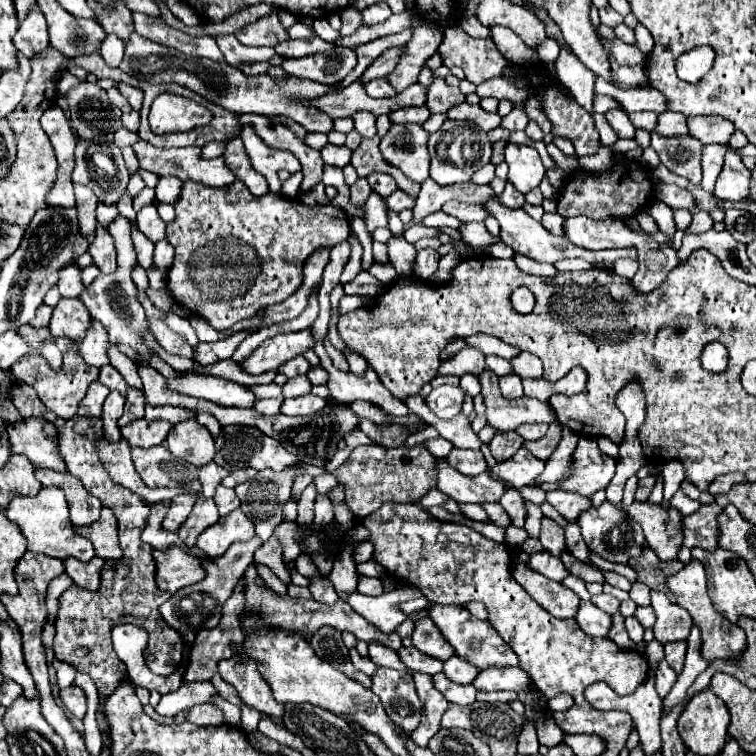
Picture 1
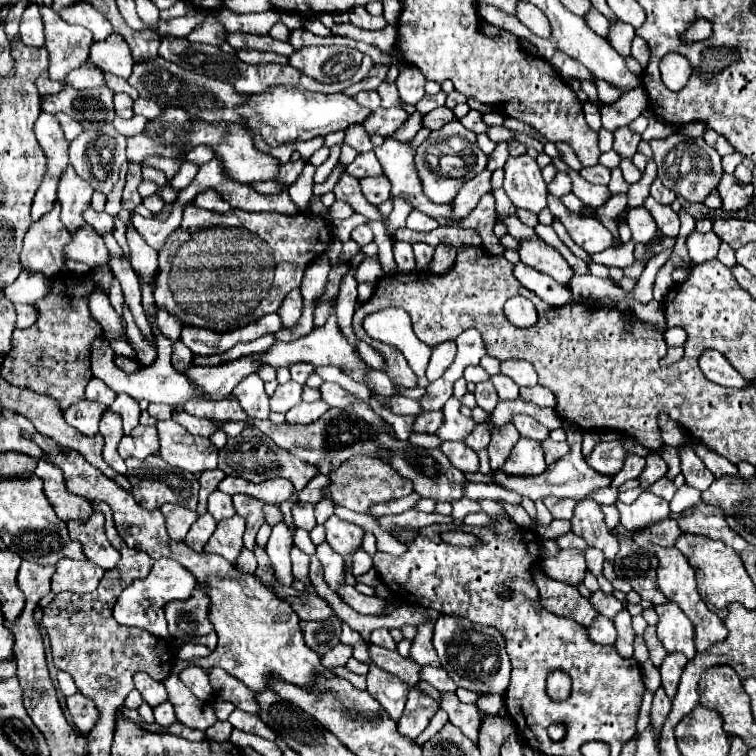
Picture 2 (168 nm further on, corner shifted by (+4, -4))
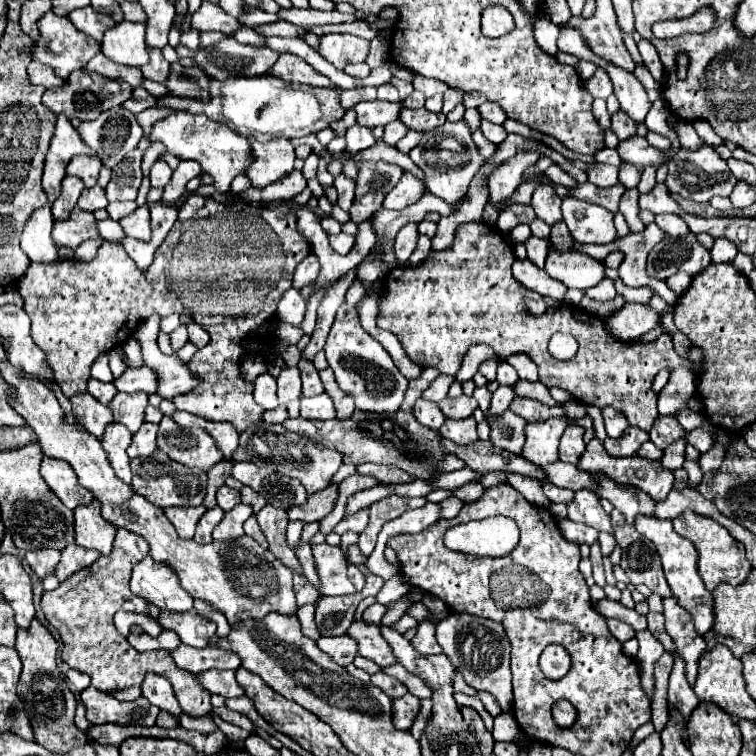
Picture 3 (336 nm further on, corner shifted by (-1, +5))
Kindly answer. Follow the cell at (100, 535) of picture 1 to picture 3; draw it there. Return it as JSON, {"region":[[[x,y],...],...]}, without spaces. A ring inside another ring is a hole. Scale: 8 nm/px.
{"region":[[[94,499],[90,505],[74,509],[74,533],[78,545],[110,555],[116,527],[100,515],[100,505]]]}

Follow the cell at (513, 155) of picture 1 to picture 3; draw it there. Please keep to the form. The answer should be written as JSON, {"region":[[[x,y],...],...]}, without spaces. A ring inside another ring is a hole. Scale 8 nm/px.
{"region":[[[542,185],[532,195],[532,207],[536,211],[536,217],[546,221],[550,227],[558,221],[562,221],[562,199],[554,193],[550,185]]]}

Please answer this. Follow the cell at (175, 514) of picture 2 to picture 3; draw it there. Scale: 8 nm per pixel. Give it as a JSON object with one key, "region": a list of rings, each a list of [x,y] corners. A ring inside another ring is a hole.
{"region":[[[200,505],[200,507],[166,507],[164,513],[172,521],[172,525],[176,527],[176,531],[182,539],[192,539],[196,523],[206,513],[206,507],[204,505]]]}

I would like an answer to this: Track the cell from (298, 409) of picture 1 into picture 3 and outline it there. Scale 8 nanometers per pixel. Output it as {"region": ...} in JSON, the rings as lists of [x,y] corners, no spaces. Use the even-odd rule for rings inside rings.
{"region":[[[322,393],[322,395],[316,395],[316,397],[302,397],[300,417],[326,421],[326,419],[334,419],[336,411],[334,411],[334,405],[332,405],[330,397],[326,393]]]}

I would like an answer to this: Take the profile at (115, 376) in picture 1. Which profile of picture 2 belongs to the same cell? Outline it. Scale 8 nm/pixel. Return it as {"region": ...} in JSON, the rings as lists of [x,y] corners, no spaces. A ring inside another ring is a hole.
{"region":[[[91,378],[89,384],[87,384],[87,390],[85,390],[85,396],[89,400],[99,400],[101,404],[105,406],[111,406],[113,400],[117,398],[117,394],[113,390],[109,390],[109,386],[105,386],[105,382],[97,380],[97,378]]]}

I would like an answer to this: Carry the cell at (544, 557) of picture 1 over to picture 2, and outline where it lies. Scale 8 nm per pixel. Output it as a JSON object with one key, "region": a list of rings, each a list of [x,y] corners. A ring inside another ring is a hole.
{"region":[[[561,550],[555,558],[539,562],[545,574],[569,586],[579,586],[585,578],[585,556],[579,550]]]}

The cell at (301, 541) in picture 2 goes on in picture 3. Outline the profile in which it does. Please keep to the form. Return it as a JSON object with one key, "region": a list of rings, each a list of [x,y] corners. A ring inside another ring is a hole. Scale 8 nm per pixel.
{"region":[[[320,543],[312,547],[314,565],[320,577],[320,593],[322,595],[352,595],[354,585],[350,583],[344,569],[344,553],[340,545],[330,547],[328,543]]]}

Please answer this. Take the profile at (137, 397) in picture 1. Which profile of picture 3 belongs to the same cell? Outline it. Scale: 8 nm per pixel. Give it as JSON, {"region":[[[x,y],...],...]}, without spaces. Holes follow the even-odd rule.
{"region":[[[116,393],[114,401],[110,403],[114,423],[126,425],[130,433],[136,433],[144,423],[144,409],[148,405],[146,393]]]}

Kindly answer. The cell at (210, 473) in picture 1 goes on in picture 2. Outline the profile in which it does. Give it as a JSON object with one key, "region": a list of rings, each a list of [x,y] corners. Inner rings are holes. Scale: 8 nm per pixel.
{"region":[[[215,468],[215,470],[205,470],[199,478],[199,484],[201,484],[201,490],[199,490],[199,506],[197,506],[197,512],[199,514],[205,514],[207,512],[207,496],[217,488],[217,484],[225,478],[225,474]]]}

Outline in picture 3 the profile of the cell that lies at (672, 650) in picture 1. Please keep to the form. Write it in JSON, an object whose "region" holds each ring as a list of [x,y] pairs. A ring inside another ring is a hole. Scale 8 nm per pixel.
{"region":[[[682,657],[674,659],[672,675],[670,675],[670,685],[668,685],[668,701],[682,713],[684,721],[690,719],[692,711],[698,707],[698,697],[694,695],[692,687],[688,685],[684,677],[684,661]]]}

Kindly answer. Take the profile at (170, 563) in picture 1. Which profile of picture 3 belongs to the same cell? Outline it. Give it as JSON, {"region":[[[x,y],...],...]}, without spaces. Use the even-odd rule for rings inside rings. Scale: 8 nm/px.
{"region":[[[150,555],[134,567],[130,579],[130,591],[146,599],[148,603],[160,607],[162,611],[190,611],[194,603],[194,599],[178,585],[178,577],[174,577],[174,573],[170,573],[170,569],[166,569],[164,565],[158,565]]]}

